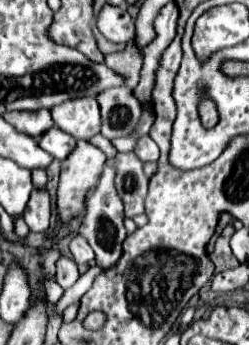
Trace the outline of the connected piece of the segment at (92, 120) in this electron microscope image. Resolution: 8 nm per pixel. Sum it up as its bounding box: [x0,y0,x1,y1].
[51,97,101,139]

